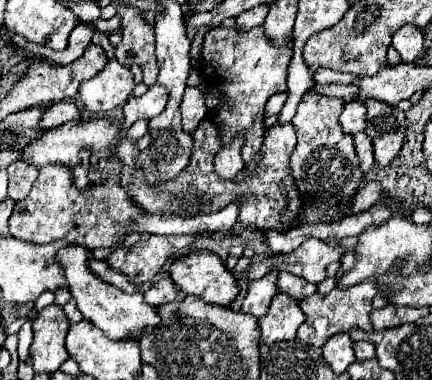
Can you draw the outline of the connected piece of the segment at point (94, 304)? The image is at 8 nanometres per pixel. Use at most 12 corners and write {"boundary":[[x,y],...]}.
{"boundary":[[89,249],[57,251],[79,311],[111,339],[159,323],[143,293],[123,293],[89,269]]}

